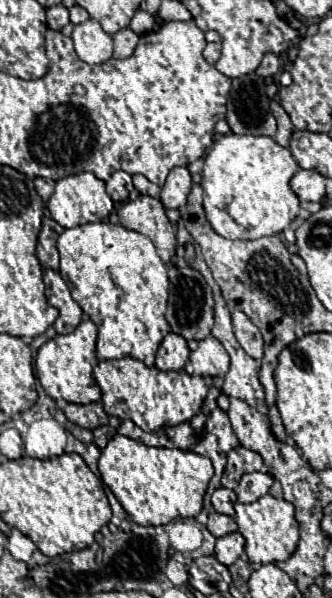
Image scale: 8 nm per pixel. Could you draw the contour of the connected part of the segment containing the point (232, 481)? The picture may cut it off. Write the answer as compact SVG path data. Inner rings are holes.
M242 446L238 448L232 448L228 452L228 464L224 468L224 476L222 476L222 486L224 488L234 488L238 478L244 474L244 472L256 472L262 468L262 456L252 452L252 450L246 450Z

